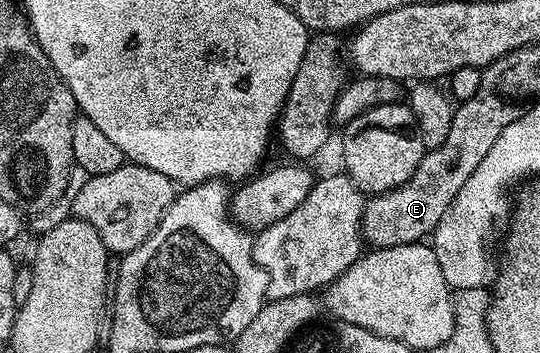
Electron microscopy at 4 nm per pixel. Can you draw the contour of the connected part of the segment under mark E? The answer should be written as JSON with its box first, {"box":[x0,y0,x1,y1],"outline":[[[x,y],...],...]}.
{"box":[361,97,510,248],"outline":[[[474,97],[468,102],[462,102],[454,110],[453,124],[443,146],[426,150],[417,172],[401,187],[383,195],[372,196],[362,206],[361,238],[370,248],[420,243],[432,236],[443,213],[447,213],[455,193],[463,189],[463,181],[471,177],[487,149],[491,149],[493,140],[499,137],[502,124],[510,118],[510,104],[500,98],[492,98]]]}

